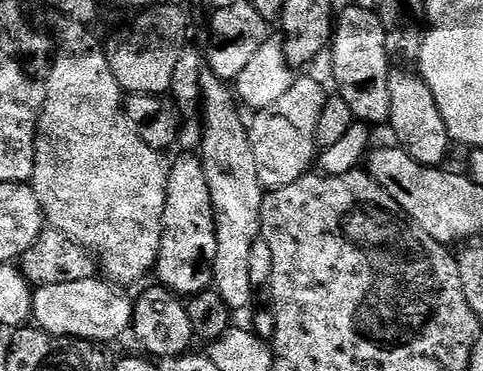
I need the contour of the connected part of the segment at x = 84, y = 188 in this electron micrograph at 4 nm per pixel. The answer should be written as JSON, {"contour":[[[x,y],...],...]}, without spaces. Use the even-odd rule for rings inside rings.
{"contour":[[[61,19],[60,33],[54,36],[54,55],[52,66],[46,73],[48,82],[48,93],[44,99],[44,109],[40,111],[40,121],[36,127],[36,165],[31,178],[34,194],[38,194],[38,202],[44,211],[45,221],[51,227],[65,232],[72,240],[77,240],[83,248],[91,250],[98,261],[98,268],[101,273],[113,285],[132,284],[140,280],[144,275],[151,273],[156,267],[156,259],[162,246],[162,234],[164,233],[164,211],[166,210],[166,190],[168,189],[168,168],[163,164],[161,153],[155,152],[130,126],[130,118],[124,113],[125,93],[118,86],[118,78],[114,78],[114,70],[110,70],[110,62],[104,53],[105,45],[96,41],[96,36],[85,25],[73,20]]]}

